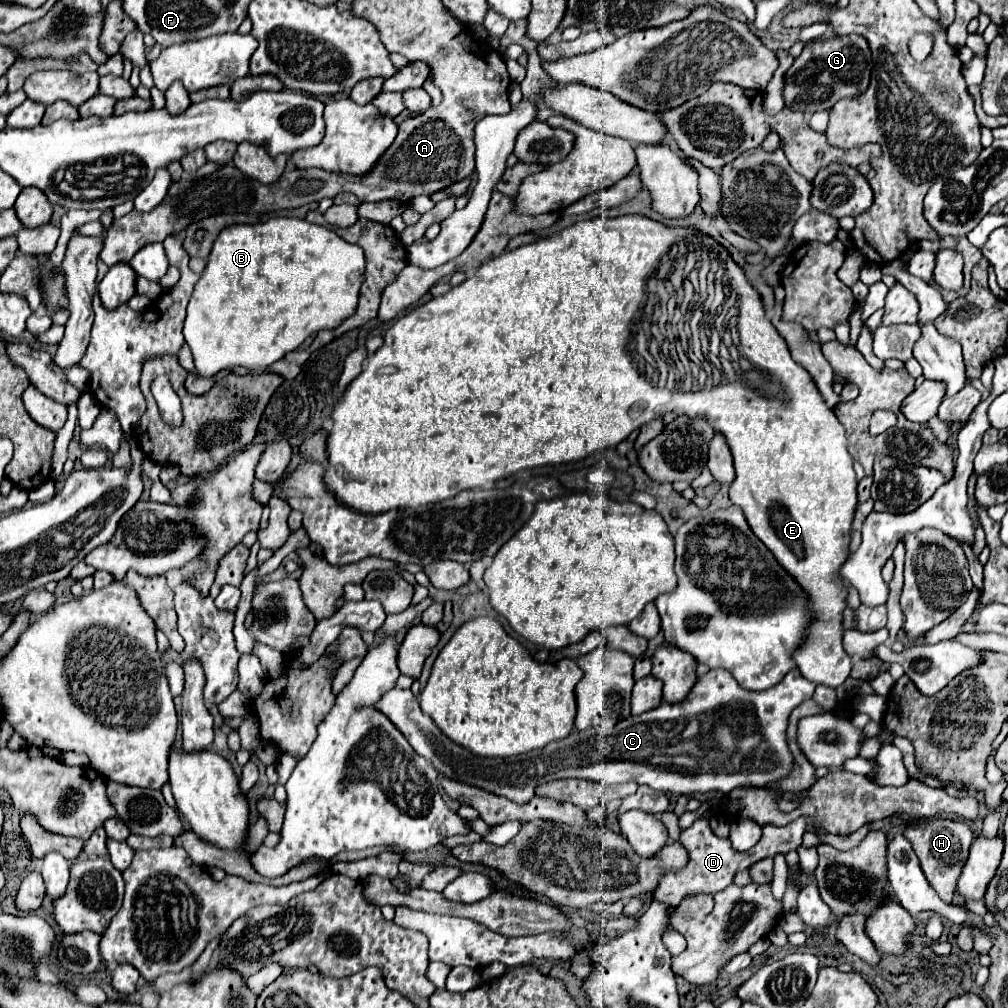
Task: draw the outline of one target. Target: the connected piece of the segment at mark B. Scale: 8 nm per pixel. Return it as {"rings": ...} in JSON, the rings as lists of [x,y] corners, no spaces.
{"rings":[[[272,217],[256,225],[226,227],[194,285],[184,321],[184,337],[192,349],[194,365],[202,377],[212,377],[222,369],[240,365],[246,369],[266,369],[286,353],[298,349],[310,335],[336,327],[356,309],[358,291],[364,279],[364,251],[346,243],[334,231],[294,217]]]}

